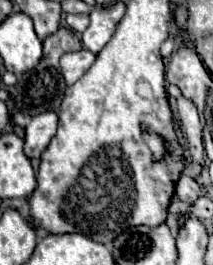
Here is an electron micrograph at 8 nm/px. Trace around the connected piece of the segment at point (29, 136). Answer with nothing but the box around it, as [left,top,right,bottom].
[24,111,58,159]

